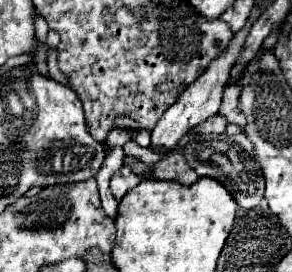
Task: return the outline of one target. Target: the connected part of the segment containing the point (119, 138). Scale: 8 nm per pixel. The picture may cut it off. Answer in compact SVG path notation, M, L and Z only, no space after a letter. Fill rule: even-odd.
M114 130L108 135L107 140L106 140L106 144L109 146L112 146L112 147L123 146L127 142L129 142L130 140L132 140L132 137L128 131L126 131L126 130L122 130L122 131Z

